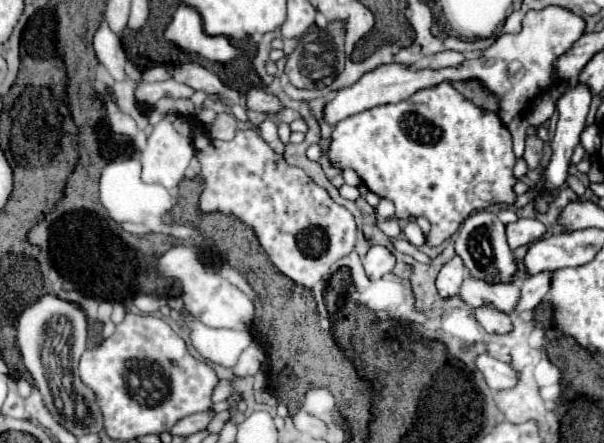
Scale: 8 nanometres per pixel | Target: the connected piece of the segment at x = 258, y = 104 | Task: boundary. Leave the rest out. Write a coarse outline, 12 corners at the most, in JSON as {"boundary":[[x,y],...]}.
{"boundary":[[260,88],[246,92],[246,108],[274,114],[282,108],[276,96]]}

